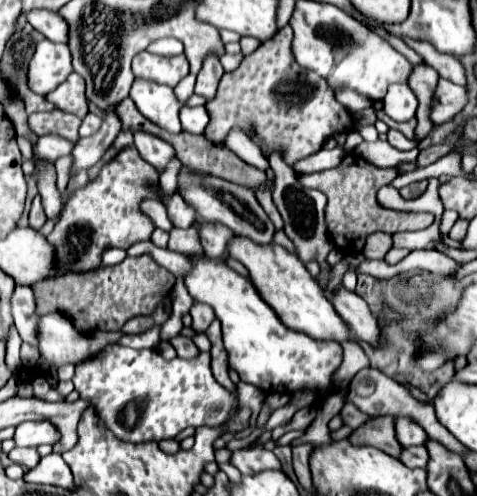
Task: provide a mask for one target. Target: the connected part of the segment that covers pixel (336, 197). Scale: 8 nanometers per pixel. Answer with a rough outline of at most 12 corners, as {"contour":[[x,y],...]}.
{"contour":[[360,155],[306,175],[328,197],[326,227],[342,253],[370,233],[418,231],[432,213],[384,209],[376,191],[398,175]]}

